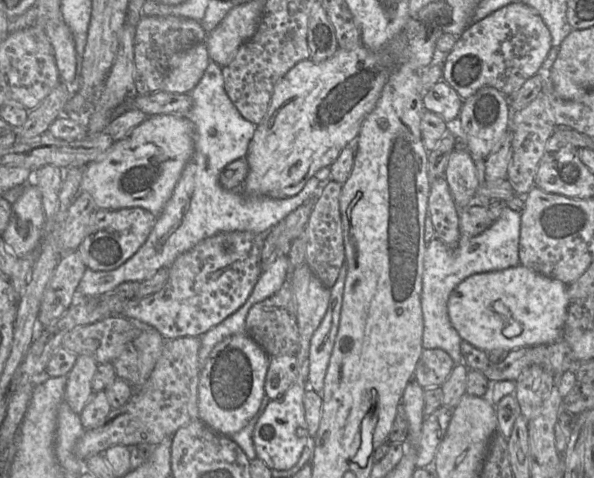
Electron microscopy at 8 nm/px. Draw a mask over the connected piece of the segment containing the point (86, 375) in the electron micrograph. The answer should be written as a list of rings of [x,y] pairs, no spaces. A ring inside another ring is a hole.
[[[77,355],[76,362],[67,375],[64,401],[76,414],[80,415],[93,393],[91,382],[97,367],[98,363],[93,357]]]

